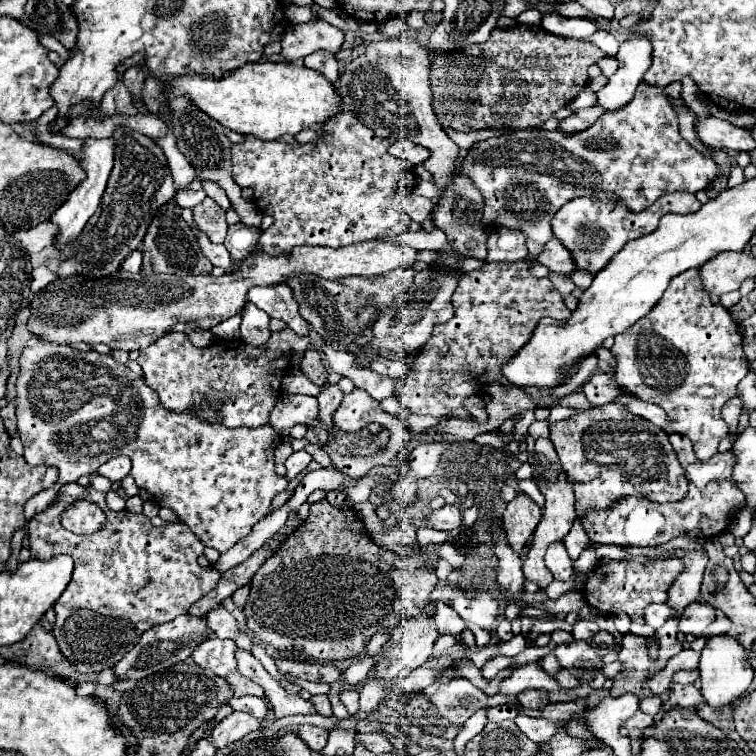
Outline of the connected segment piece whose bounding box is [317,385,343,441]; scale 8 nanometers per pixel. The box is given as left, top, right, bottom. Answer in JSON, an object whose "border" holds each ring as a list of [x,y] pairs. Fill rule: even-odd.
{"border":[[[327,385],[323,387],[321,395],[317,397],[317,403],[319,403],[319,421],[323,423],[323,429],[329,433],[329,439],[333,439],[333,425],[331,425],[331,415],[333,411],[341,405],[341,399],[343,399],[343,393],[339,391],[337,385]]]}

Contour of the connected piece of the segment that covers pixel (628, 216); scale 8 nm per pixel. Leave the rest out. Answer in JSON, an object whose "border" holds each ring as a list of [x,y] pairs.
{"border":[[[667,193],[667,197],[659,197],[655,205],[643,209],[643,213],[631,213],[621,201],[615,199],[601,199],[601,197],[575,197],[567,201],[551,219],[553,235],[571,251],[571,257],[575,261],[575,271],[587,271],[591,275],[599,273],[615,253],[623,249],[625,243],[639,239],[643,235],[649,235],[659,219],[665,213],[695,213],[699,211],[701,203],[691,193]]]}

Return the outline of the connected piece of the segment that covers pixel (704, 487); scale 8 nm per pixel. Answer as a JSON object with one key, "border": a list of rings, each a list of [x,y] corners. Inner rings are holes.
{"border":[[[679,433],[669,435],[669,441],[679,457],[679,463],[685,469],[689,481],[689,493],[681,503],[653,503],[645,497],[625,497],[617,501],[611,509],[599,509],[599,513],[587,513],[581,517],[581,525],[593,543],[605,545],[635,545],[635,547],[659,547],[679,535],[689,537],[715,537],[725,533],[731,525],[731,519],[745,509],[743,491],[731,481],[731,471],[735,467],[735,457],[731,451],[717,453],[709,461],[699,461],[693,453],[691,441]]]}

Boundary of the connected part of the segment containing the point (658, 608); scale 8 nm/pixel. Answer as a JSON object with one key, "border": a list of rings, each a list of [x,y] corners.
{"border":[[[663,603],[663,605],[649,605],[649,607],[645,609],[643,619],[645,619],[645,623],[651,625],[653,629],[659,629],[659,627],[663,625],[663,621],[669,619],[669,615],[671,615],[669,611],[671,611],[671,607],[667,607],[665,603]]]}

